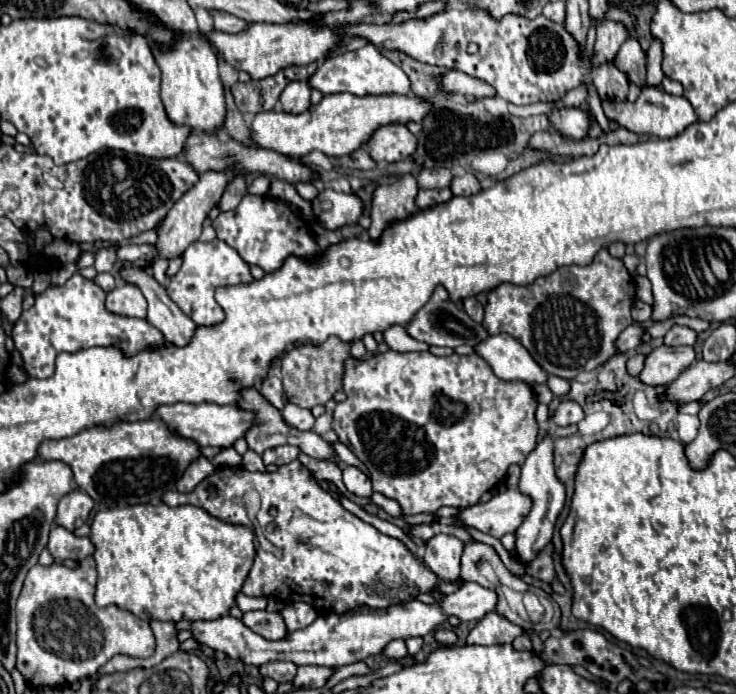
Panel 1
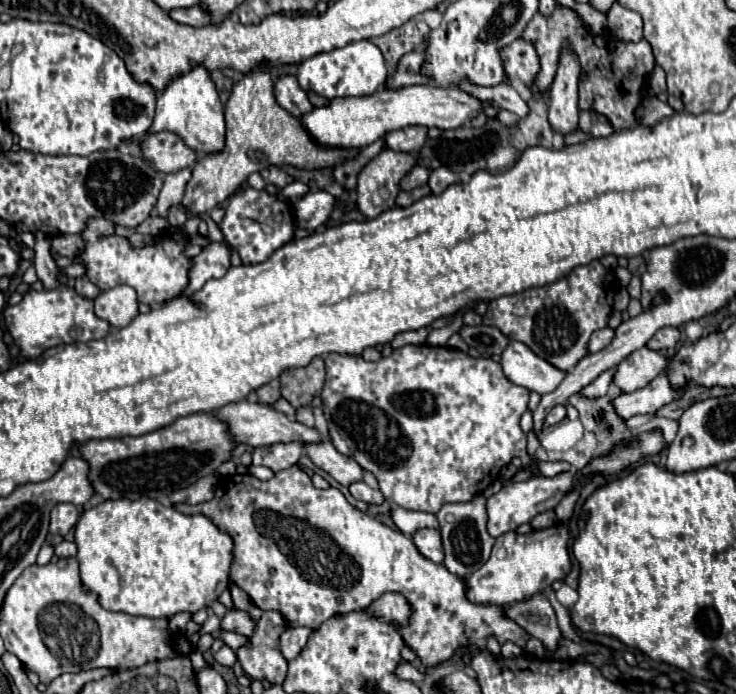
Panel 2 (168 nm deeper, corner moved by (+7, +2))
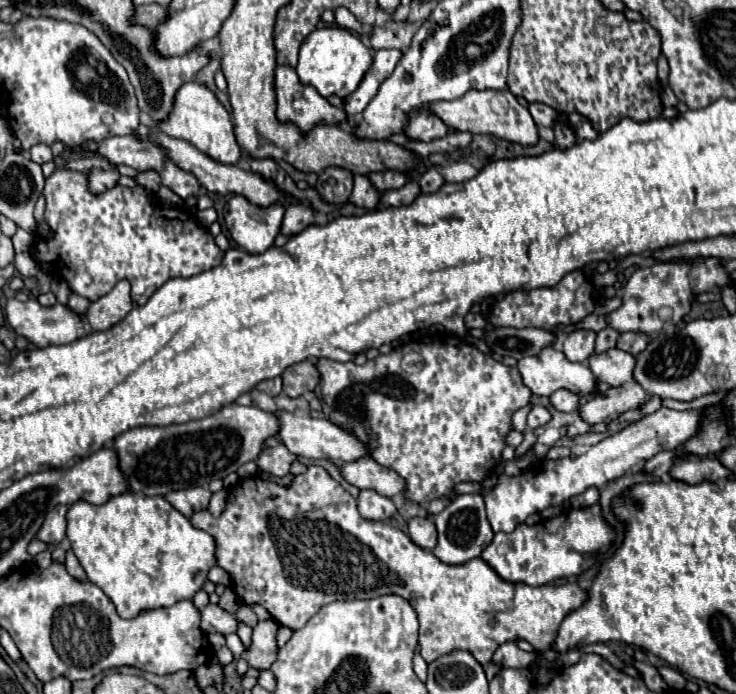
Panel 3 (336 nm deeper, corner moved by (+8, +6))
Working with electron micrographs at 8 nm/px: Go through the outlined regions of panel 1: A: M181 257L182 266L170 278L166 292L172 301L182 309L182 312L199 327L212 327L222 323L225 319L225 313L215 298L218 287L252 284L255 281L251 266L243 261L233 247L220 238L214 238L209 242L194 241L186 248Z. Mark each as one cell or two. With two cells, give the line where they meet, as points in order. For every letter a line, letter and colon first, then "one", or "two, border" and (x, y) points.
A: one

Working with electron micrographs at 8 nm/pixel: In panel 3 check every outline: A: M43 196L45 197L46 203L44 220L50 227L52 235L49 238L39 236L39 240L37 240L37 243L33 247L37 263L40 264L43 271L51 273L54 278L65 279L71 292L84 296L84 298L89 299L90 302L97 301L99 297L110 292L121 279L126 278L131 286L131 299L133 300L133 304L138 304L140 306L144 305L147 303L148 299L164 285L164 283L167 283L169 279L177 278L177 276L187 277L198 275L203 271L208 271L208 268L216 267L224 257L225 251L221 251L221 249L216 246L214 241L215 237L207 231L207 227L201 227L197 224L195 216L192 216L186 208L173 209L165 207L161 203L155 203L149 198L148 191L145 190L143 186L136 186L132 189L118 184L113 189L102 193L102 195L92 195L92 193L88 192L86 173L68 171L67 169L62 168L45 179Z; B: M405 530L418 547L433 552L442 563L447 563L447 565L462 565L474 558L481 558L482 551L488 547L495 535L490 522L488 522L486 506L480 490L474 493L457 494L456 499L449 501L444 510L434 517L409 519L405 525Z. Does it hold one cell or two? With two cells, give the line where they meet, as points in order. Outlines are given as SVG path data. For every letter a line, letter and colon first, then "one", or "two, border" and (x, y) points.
A: one
B: two, border (434, 517), (436, 543), (433, 551)

